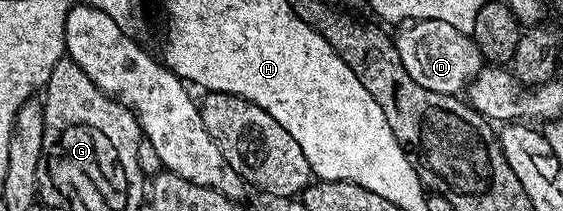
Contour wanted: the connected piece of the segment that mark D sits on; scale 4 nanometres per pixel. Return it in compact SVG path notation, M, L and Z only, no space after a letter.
M415 20L399 27L397 32L396 43L400 62L404 62L404 70L408 70L409 76L415 82L420 82L424 90L458 96L469 89L478 71L484 67L484 59L477 42L470 34L456 30L456 26L448 26L448 22Z

